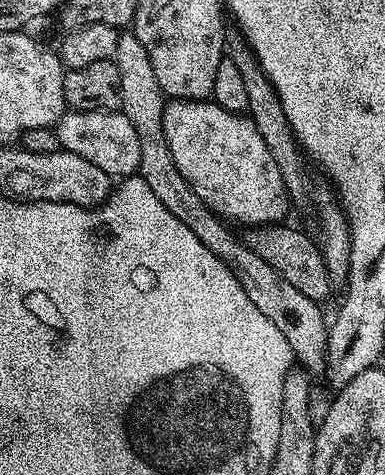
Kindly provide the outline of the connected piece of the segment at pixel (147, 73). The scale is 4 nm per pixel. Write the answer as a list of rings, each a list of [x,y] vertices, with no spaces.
[[[120,32],[113,60],[117,67],[117,75],[121,75],[121,112],[127,116],[129,123],[133,123],[133,131],[137,131],[137,139],[141,139],[141,163],[139,164],[138,176],[143,177],[145,183],[149,183],[153,195],[157,195],[157,199],[161,199],[161,203],[165,203],[165,207],[173,215],[177,215],[177,219],[181,219],[181,223],[185,223],[197,235],[197,239],[201,239],[201,243],[205,243],[205,247],[209,247],[209,251],[213,251],[213,255],[217,255],[217,259],[221,259],[234,271],[236,282],[249,295],[249,299],[253,299],[253,305],[257,307],[257,311],[261,311],[261,315],[268,317],[285,335],[294,360],[298,364],[300,361],[304,365],[300,366],[308,374],[322,374],[327,368],[327,330],[329,328],[328,318],[323,318],[324,306],[299,292],[269,263],[265,263],[265,259],[258,257],[240,238],[238,241],[227,230],[230,228],[225,224],[223,218],[217,217],[210,207],[201,203],[201,199],[197,199],[197,195],[191,190],[189,183],[185,183],[185,179],[181,179],[181,171],[177,171],[177,163],[173,163],[173,155],[169,155],[169,143],[165,143],[165,127],[163,126],[165,94],[157,83],[157,75],[153,75],[153,63],[149,63],[148,53],[145,52],[145,47],[141,47],[141,39],[137,39],[134,32]]]

